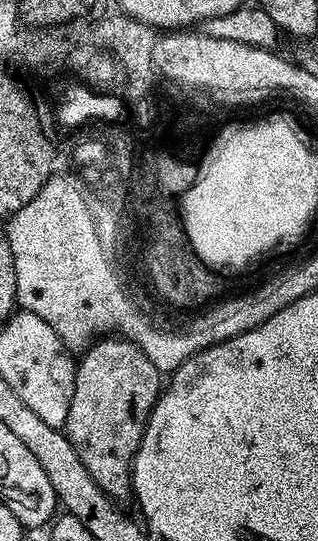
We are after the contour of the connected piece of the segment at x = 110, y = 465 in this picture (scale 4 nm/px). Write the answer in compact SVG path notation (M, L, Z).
M97 338L76 363L72 400L62 430L86 465L86 473L114 501L133 498L132 462L161 390L162 372L131 339Z

